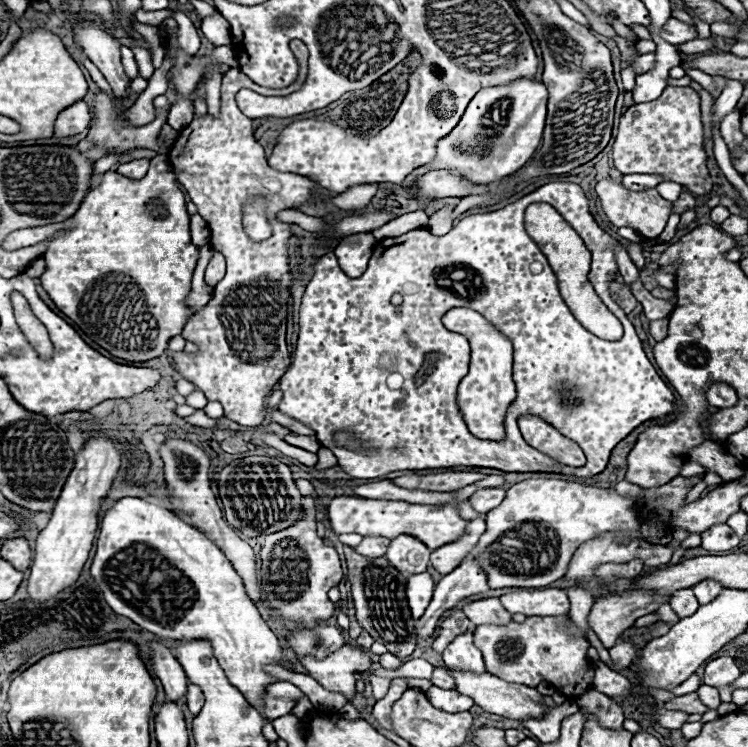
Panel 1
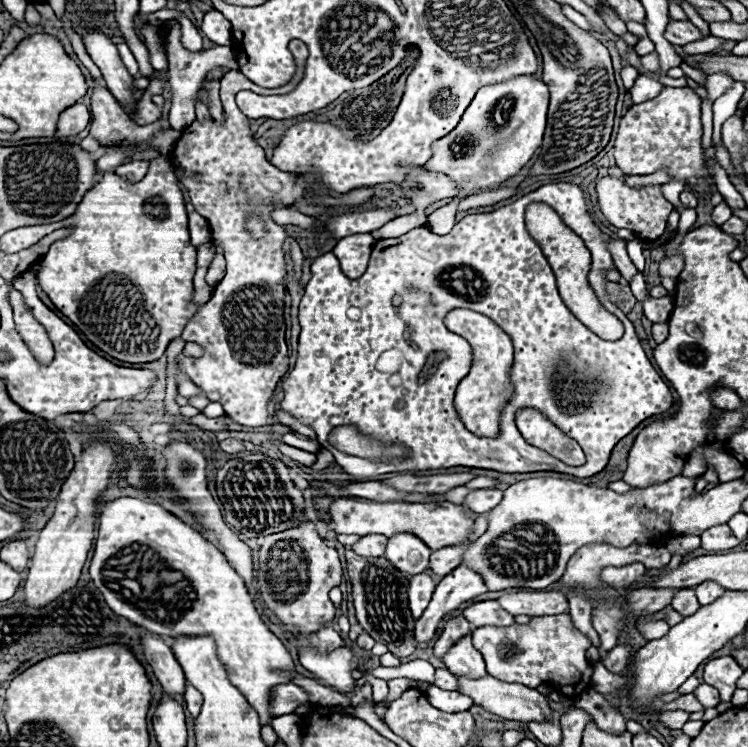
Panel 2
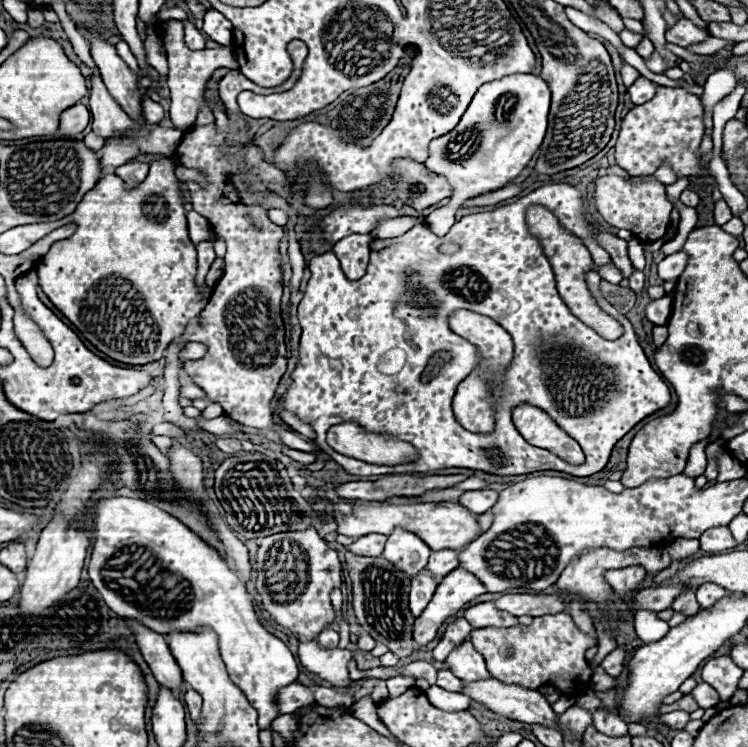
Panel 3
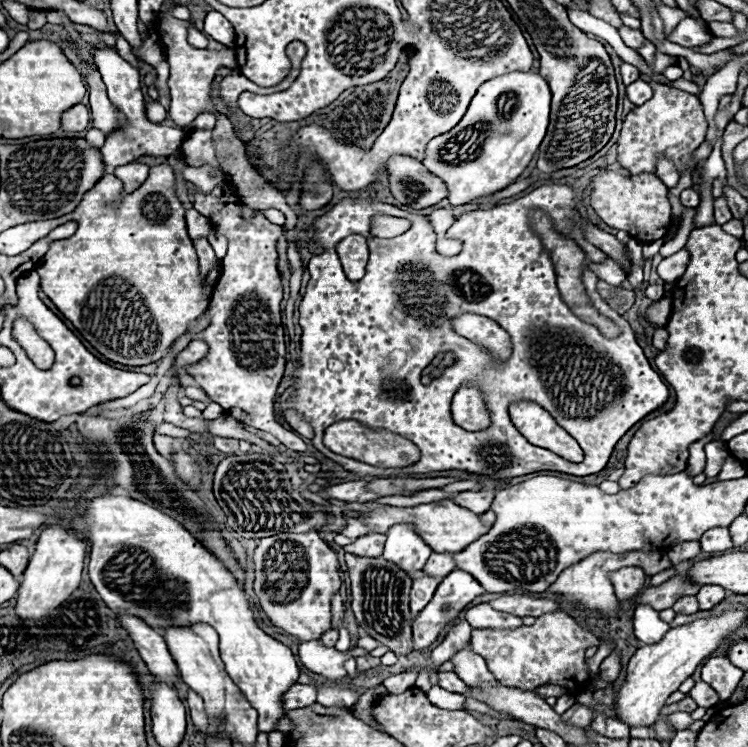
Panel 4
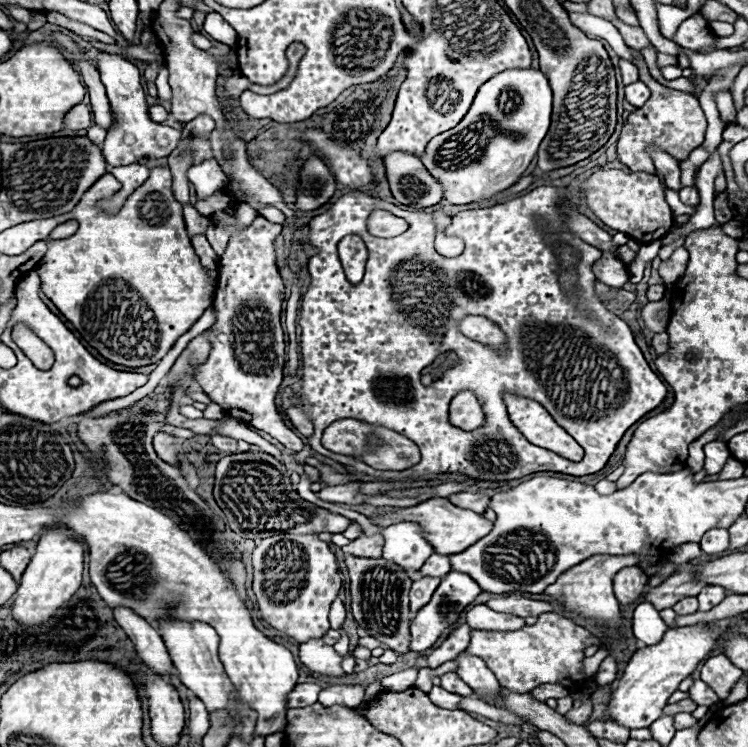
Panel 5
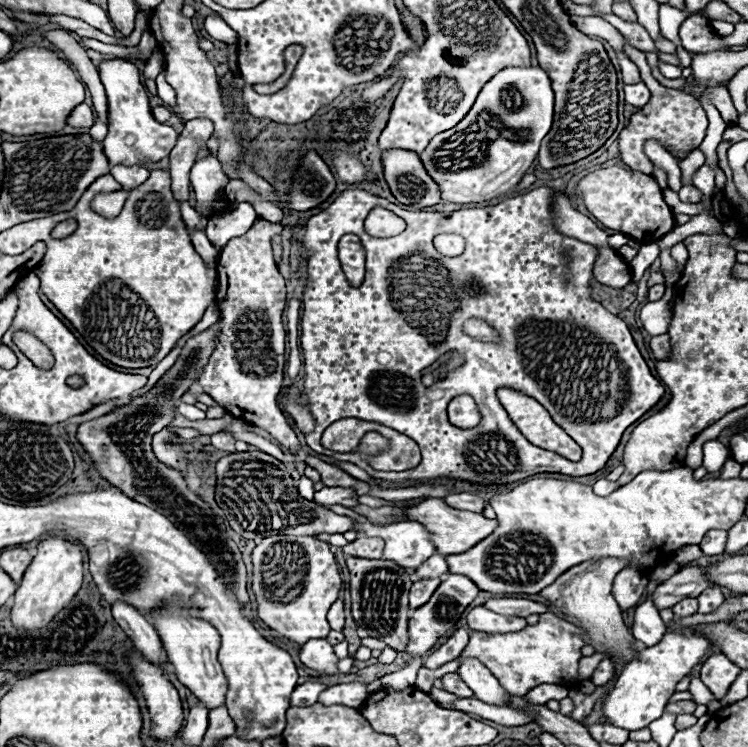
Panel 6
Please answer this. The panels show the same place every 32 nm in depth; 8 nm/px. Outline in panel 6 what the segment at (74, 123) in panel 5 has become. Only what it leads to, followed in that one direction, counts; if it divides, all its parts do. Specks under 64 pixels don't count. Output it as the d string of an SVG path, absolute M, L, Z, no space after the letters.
M80 104L74 108L74 112L68 116L70 126L92 126L94 124L94 110L88 104Z

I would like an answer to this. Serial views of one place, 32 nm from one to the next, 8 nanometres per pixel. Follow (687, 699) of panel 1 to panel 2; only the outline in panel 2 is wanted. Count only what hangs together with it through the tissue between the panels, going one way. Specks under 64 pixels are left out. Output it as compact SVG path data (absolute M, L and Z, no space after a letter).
M686 694L686 696L680 696L680 698L676 698L674 702L670 702L670 704L662 704L662 708L660 708L662 712L670 712L670 710L684 710L684 712L698 712L698 710L704 710L702 706L700 706L700 702L696 700L696 696L694 694Z

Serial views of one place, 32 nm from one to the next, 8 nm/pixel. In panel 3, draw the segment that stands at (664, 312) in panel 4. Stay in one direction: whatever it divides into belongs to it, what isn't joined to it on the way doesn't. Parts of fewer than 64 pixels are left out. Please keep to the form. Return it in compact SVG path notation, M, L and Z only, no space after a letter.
M665 296L660 299L651 300L645 308L645 317L654 325L667 324L672 313L672 298Z

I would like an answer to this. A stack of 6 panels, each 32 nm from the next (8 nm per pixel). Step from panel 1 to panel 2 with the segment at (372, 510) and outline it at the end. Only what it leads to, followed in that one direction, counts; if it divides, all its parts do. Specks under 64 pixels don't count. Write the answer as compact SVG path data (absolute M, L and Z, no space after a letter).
M338 498L330 506L330 516L334 522L336 534L384 534L392 536L394 532L414 532L430 550L438 550L450 544L464 544L474 530L474 518L466 516L460 504L440 502L440 504L410 504L410 502L374 502L360 498Z

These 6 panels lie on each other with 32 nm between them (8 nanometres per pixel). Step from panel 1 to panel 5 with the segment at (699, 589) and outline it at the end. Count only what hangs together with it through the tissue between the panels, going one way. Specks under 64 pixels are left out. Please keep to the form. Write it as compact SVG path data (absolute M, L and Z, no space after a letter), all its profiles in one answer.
M706 586L706 588L698 594L700 612L708 612L708 610L712 610L712 608L718 606L724 598L726 598L724 588L720 588L720 586Z

